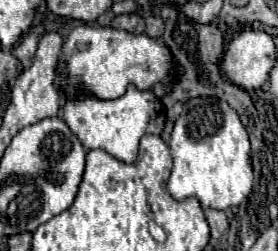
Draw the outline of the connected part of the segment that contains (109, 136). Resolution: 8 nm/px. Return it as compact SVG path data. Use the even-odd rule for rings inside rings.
M128 85L126 93L120 99L98 99L96 95L88 91L80 91L72 97L68 97L64 109L62 109L62 119L66 125L78 135L82 145L90 149L104 149L112 157L124 163L134 163L138 157L138 145L142 135L146 133L162 133L164 121L166 121L166 111L162 101L152 91L140 91L132 85Z

